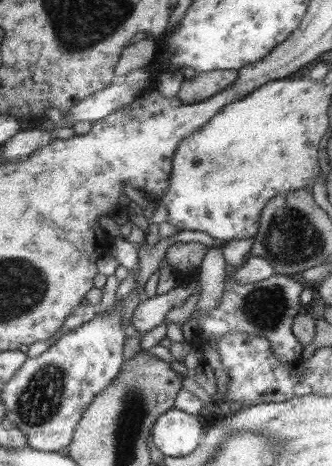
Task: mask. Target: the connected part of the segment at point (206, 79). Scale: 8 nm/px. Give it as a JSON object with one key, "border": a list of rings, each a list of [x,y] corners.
{"border":[[[215,70],[198,72],[192,79],[185,79],[177,97],[187,104],[198,104],[215,96],[229,87],[237,79],[238,70]]]}

